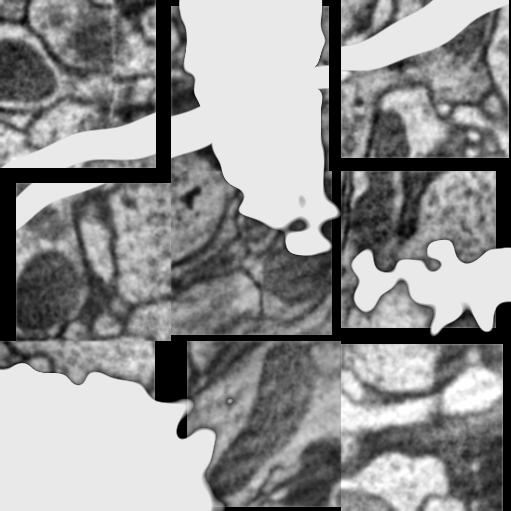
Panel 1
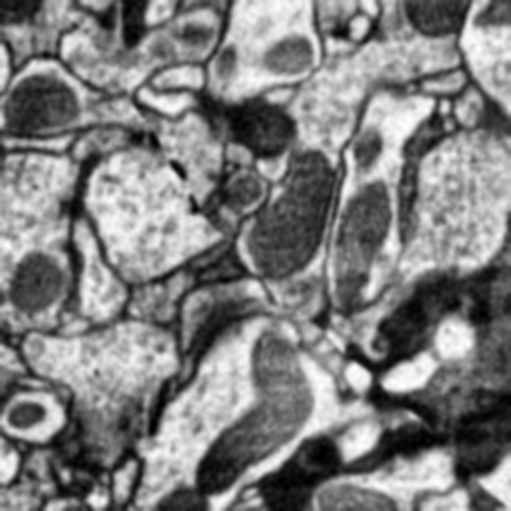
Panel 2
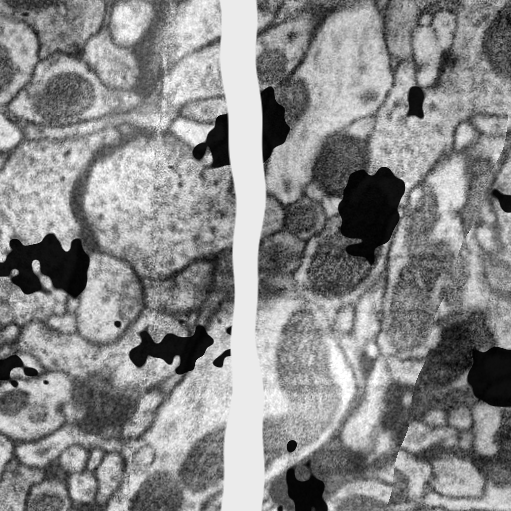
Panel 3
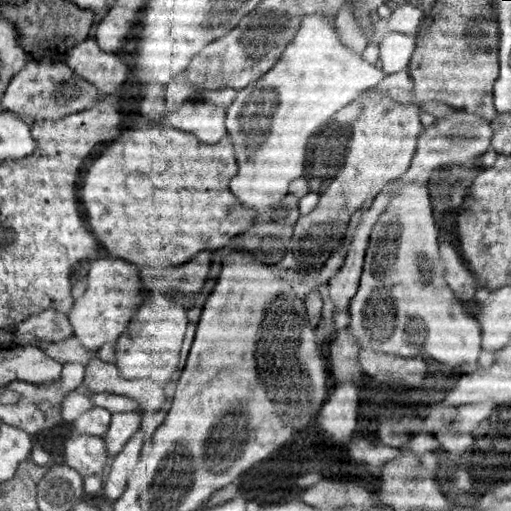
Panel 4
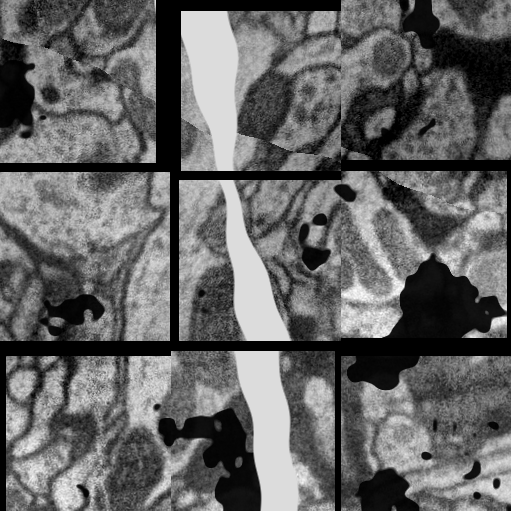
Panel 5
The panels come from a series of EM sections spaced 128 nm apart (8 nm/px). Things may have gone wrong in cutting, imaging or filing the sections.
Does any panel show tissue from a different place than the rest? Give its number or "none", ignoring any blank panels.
none

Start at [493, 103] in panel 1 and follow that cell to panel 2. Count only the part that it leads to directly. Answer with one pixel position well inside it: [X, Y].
[447, 85]

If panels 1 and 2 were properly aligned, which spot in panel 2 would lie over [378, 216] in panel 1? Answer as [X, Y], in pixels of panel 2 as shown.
[374, 201]

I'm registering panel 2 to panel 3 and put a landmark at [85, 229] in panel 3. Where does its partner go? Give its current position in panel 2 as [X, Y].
[77, 236]

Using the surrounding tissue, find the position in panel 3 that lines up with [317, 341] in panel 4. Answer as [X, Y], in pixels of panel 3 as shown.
[340, 345]

